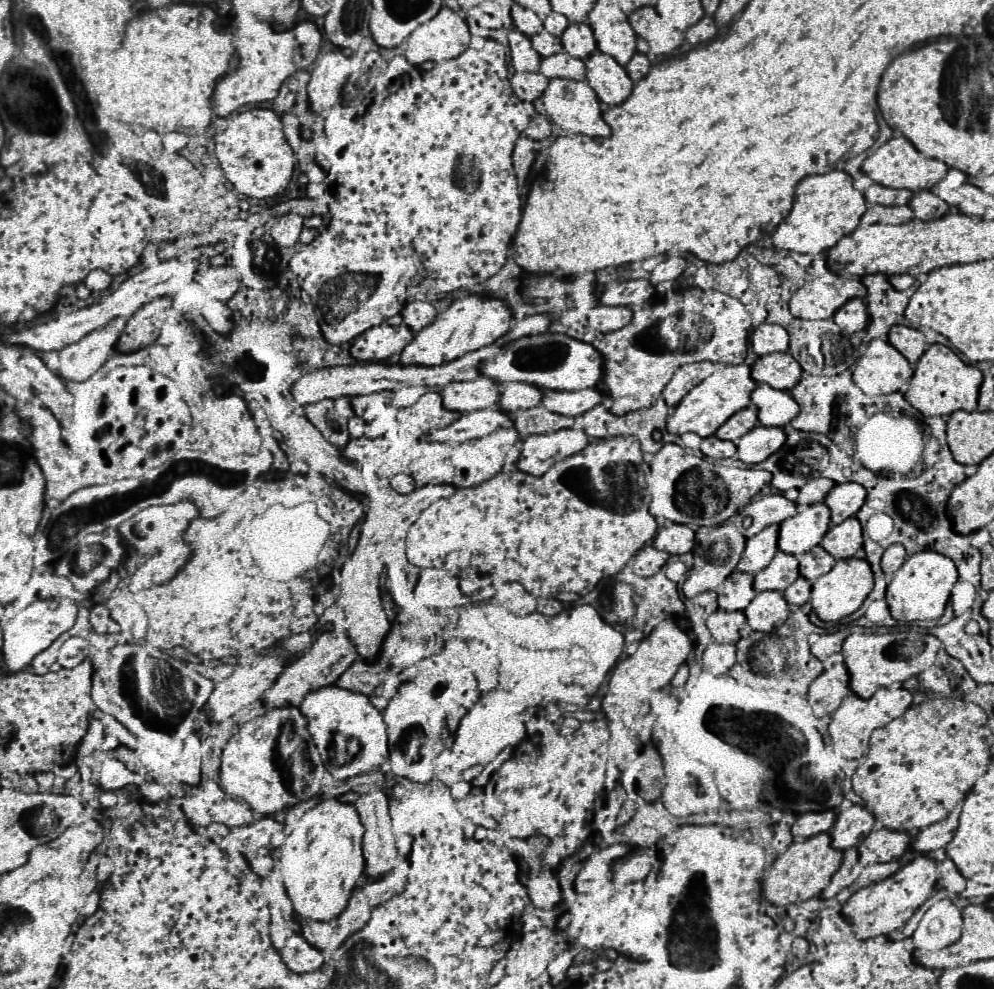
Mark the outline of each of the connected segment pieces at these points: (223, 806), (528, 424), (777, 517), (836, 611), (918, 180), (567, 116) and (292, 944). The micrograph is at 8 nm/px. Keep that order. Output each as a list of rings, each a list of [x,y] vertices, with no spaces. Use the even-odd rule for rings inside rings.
[[[226,797],[212,805],[210,819],[226,827],[240,827],[240,825],[248,825],[250,821],[254,821],[254,813],[244,803]]]
[[[542,405],[526,409],[526,411],[512,413],[510,419],[514,421],[514,427],[520,433],[520,437],[528,437],[534,433],[558,431],[558,429],[566,429],[566,427],[574,425],[574,417],[550,413],[548,409],[542,409]]]
[[[768,493],[768,495],[754,497],[752,501],[748,501],[740,509],[740,513],[736,517],[736,525],[740,527],[740,531],[746,537],[752,537],[752,535],[760,533],[766,525],[772,525],[772,523],[780,525],[786,517],[792,517],[796,511],[798,511],[798,505],[790,499],[786,499],[782,493]],[[744,517],[752,519],[750,527],[742,525]]]
[[[850,557],[850,559],[836,559],[834,567],[812,581],[812,593],[810,593],[810,605],[818,619],[822,621],[840,621],[848,615],[852,615],[864,597],[872,591],[872,571],[866,559]]]
[[[896,135],[892,139],[888,139],[886,143],[882,143],[876,153],[872,153],[864,165],[862,171],[872,177],[876,183],[884,185],[884,187],[892,187],[892,189],[910,189],[910,191],[922,191],[922,189],[932,189],[946,173],[948,173],[948,165],[944,161],[938,159],[928,159],[924,157],[906,137]]]
[[[552,79],[546,91],[542,93],[542,103],[546,109],[546,115],[552,123],[562,127],[566,133],[580,133],[590,137],[608,137],[610,127],[602,119],[600,103],[596,93],[586,85],[586,81],[574,81],[574,79]]]
[[[292,935],[286,941],[286,945],[280,949],[280,955],[282,955],[284,963],[288,965],[288,969],[292,969],[294,973],[316,971],[326,963],[324,953],[320,949],[312,947],[302,935]]]

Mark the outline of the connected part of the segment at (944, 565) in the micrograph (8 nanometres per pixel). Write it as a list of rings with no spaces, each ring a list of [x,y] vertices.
[[[932,549],[908,555],[902,567],[890,577],[890,583],[886,585],[886,603],[890,615],[902,623],[912,623],[922,619],[936,621],[944,613],[944,607],[950,599],[950,591],[956,581],[958,581],[958,573],[950,557],[942,553],[934,553]]]

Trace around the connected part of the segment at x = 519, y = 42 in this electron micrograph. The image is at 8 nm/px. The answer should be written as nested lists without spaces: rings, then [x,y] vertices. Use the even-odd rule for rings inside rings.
[[[512,29],[508,33],[508,43],[510,43],[510,57],[512,57],[512,67],[516,71],[536,71],[540,65],[538,53],[534,53],[534,47],[530,45],[530,39]]]

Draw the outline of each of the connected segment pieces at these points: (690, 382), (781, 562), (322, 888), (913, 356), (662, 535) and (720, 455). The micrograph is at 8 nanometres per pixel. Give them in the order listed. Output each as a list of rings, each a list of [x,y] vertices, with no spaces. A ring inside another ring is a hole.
[[[700,361],[700,363],[688,363],[682,365],[674,371],[670,383],[662,391],[662,399],[666,405],[676,405],[694,385],[698,385],[702,379],[712,375],[716,371],[716,365],[710,361]]]
[[[778,551],[772,563],[764,569],[760,569],[754,575],[754,591],[786,591],[786,587],[798,577],[798,559],[796,555],[788,555]]]
[[[328,799],[322,805],[298,815],[294,809],[292,821],[286,823],[290,833],[276,851],[276,869],[280,869],[286,885],[286,893],[294,903],[296,913],[304,921],[334,921],[342,909],[346,909],[352,891],[358,887],[358,879],[364,875],[364,857],[360,849],[362,823],[354,805],[342,803],[338,799]]]
[[[894,325],[888,333],[888,341],[910,361],[916,363],[920,355],[926,351],[926,339],[920,329],[912,329],[906,325]]]
[[[666,523],[662,529],[658,529],[652,545],[670,555],[684,555],[694,545],[694,531],[688,525]]]
[[[714,435],[702,439],[700,451],[706,457],[712,457],[712,459],[724,459],[724,457],[734,457],[736,455],[736,447],[734,447],[732,441],[722,441],[722,439],[714,437]]]

